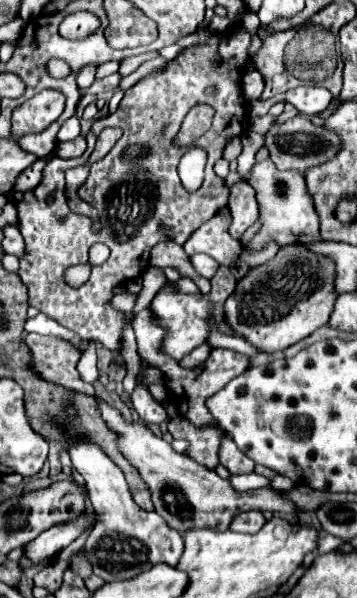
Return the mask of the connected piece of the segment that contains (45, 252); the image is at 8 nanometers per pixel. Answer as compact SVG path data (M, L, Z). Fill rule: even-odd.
M236 21L228 33L210 35L206 45L182 49L172 61L166 63L162 71L140 79L134 87L130 87L114 113L94 123L94 129L86 135L88 149L84 151L84 155L76 159L52 157L46 163L42 183L36 189L24 193L16 203L18 221L26 243L26 255L20 257L18 275L28 287L28 303L32 307L44 311L50 319L72 329L82 339L98 339L114 355L120 353L122 329L132 321L132 313L122 313L110 305L114 289L142 275L140 259L146 257L156 243L176 239L178 245L184 245L202 223L214 217L216 211L220 207L226 207L228 203L228 187L224 185L224 179L216 177L212 167L222 157L224 147L248 129L248 107L242 93L242 77L244 67L250 63L248 49L252 37L254 33L250 33L242 21ZM210 85L218 85L218 93L206 95L206 87ZM198 103L212 105L216 109L216 115L212 127L204 133L204 137L196 141L196 145L208 149L208 165L202 187L190 193L182 187L176 173L182 153L186 153L190 147L180 147L174 143L174 139L186 113ZM106 127L120 127L124 135L104 159L92 165L86 183L78 187L80 199L98 209L102 227L94 231L90 225L90 217L78 215L68 207L68 199L64 193L64 173L58 173L58 169L66 171L86 163L90 153L94 151L98 133ZM130 145L154 145L154 159L140 161L136 169L128 169L128 173L124 173L124 165L128 163L122 161L122 153ZM48 195L54 195L54 201L48 203ZM106 201L112 201L112 219L108 215ZM94 243L108 245L108 249L112 251L108 261L100 267L92 267L90 279L84 285L70 287L64 281L64 271L72 265L88 263L88 249Z

